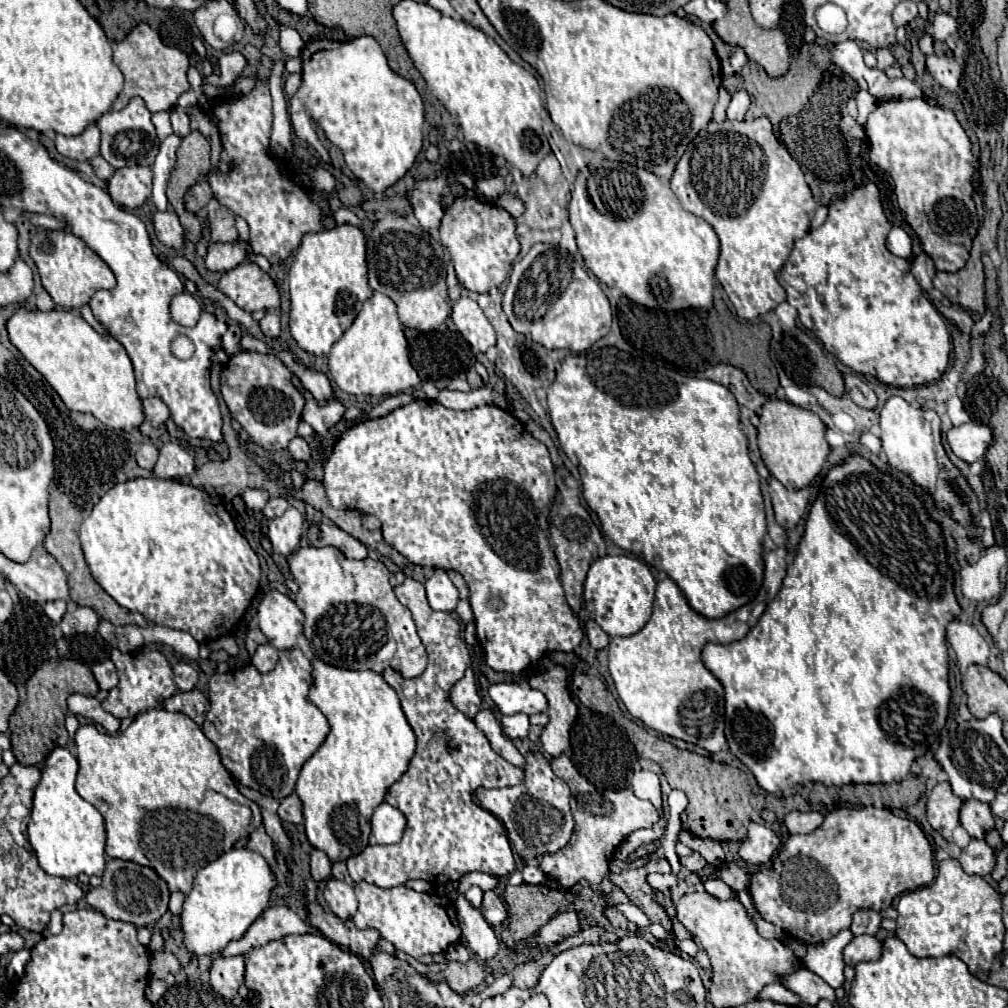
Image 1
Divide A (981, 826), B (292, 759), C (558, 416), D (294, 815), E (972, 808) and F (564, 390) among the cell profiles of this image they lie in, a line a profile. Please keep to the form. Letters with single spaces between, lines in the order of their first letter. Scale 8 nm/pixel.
A E
B
C F
D

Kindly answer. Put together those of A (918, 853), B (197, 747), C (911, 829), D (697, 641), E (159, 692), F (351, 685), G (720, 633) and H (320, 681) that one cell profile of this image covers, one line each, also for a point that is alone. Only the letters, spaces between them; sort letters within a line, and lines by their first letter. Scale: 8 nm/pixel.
A C
B
D G
E
F H

